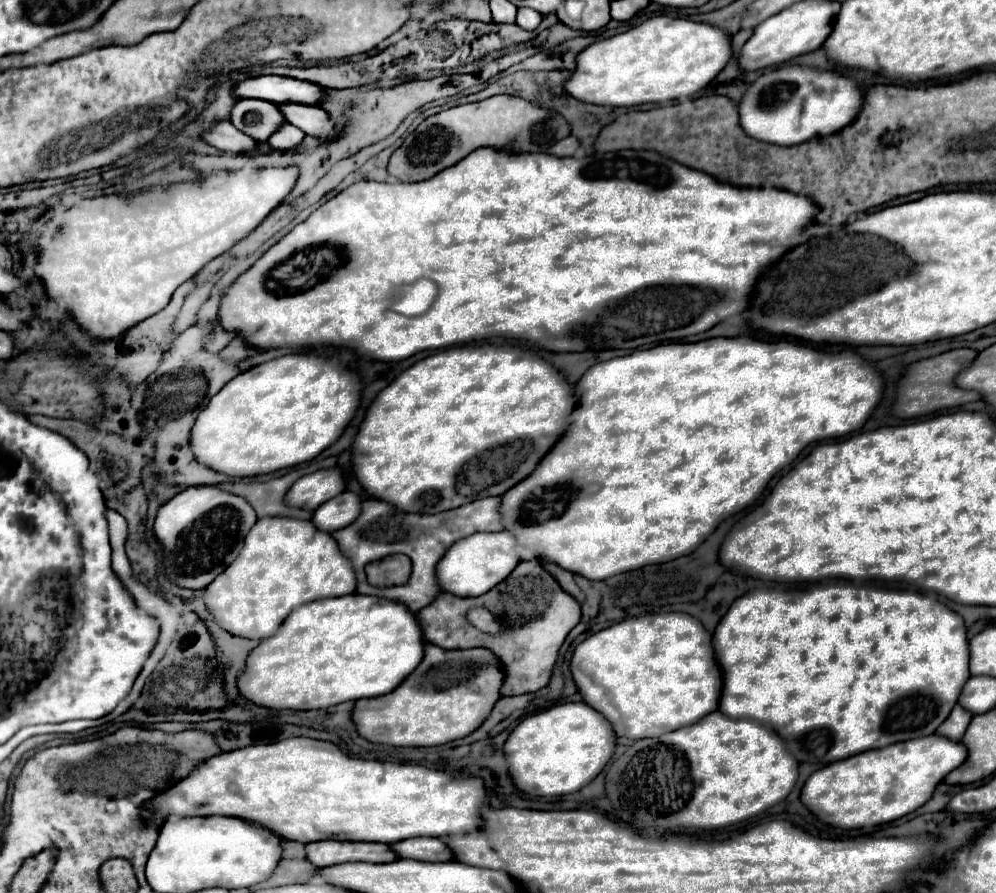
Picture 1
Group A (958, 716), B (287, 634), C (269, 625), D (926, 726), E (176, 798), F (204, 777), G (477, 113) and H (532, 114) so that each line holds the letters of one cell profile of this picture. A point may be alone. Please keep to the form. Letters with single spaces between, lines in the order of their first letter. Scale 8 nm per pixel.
A
B
C
D
E F
G H

